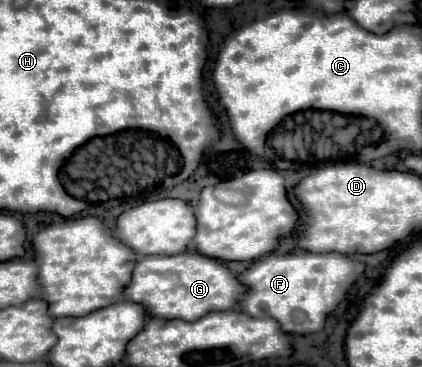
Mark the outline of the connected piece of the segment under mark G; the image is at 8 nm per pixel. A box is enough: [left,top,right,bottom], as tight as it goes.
[123,251,243,321]

